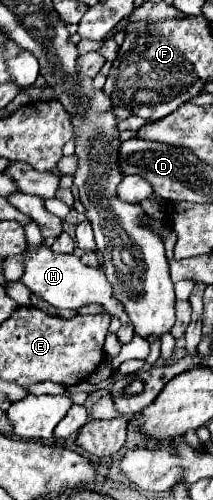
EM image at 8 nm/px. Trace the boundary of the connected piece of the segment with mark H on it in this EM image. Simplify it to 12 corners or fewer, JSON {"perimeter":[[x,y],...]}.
{"perimeter":[[27,246],[21,282],[55,308],[97,302],[129,322],[103,268]]}

